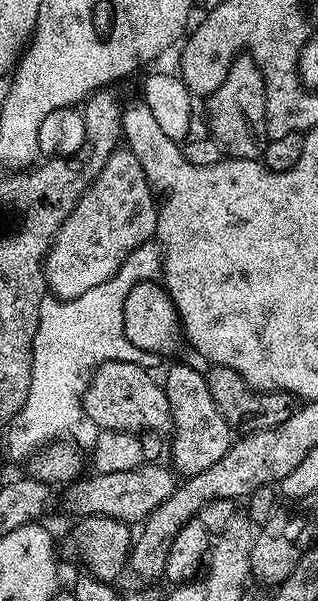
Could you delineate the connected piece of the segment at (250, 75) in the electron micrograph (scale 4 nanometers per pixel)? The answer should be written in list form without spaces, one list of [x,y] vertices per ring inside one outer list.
[[[248,53],[238,55],[231,65],[227,77],[219,85],[219,89],[215,89],[215,93],[208,96],[207,103],[209,103],[208,134],[221,142],[226,156],[234,159],[260,160],[265,154],[265,144],[267,142],[265,133],[265,82],[261,76],[259,65],[253,60],[252,55]]]

